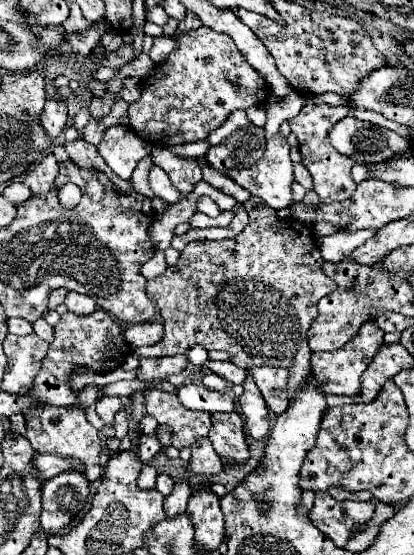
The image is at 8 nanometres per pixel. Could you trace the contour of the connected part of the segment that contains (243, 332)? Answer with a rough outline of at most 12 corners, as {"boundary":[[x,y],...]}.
{"boundary":[[260,197],[234,239],[148,281],[164,337],[136,359],[228,351],[308,383],[336,289],[308,225]]}

